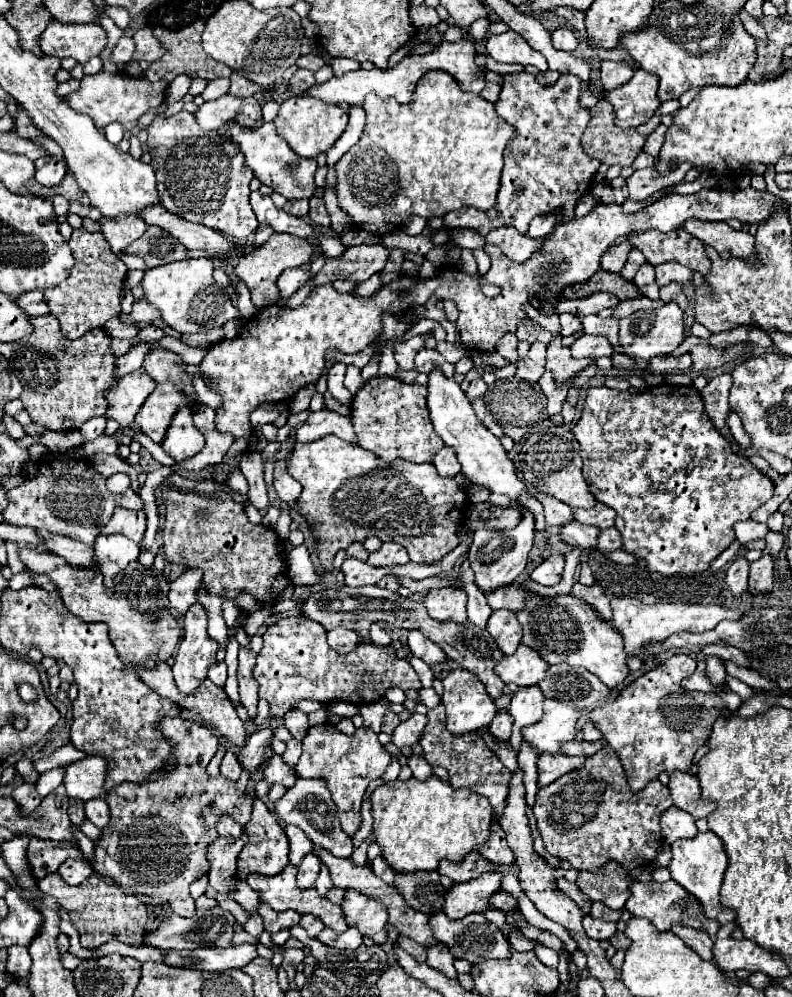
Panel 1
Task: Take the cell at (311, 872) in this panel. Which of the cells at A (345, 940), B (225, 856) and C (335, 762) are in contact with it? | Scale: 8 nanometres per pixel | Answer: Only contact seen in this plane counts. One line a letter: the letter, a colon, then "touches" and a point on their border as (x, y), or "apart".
A: apart
B: apart
C: apart

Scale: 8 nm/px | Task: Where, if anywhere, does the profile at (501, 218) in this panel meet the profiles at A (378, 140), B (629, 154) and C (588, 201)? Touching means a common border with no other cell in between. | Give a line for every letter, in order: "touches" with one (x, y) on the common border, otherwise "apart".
A: touches (501, 169)
B: touches (581, 139)
C: touches (578, 202)

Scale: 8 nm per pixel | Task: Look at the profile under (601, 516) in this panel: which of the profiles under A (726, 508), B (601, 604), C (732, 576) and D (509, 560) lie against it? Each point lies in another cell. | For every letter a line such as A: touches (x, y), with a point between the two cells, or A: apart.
A: touches (611, 508)
B: apart
C: apart
D: apart

